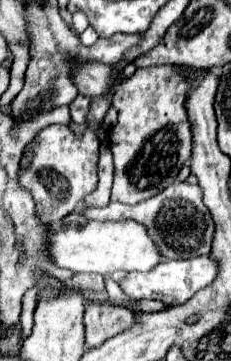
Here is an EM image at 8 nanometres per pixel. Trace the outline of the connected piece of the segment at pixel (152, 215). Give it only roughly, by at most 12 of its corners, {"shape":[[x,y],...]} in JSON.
{"shape":[[199,185],[81,213],[145,225],[165,259],[207,255],[213,219]]}

